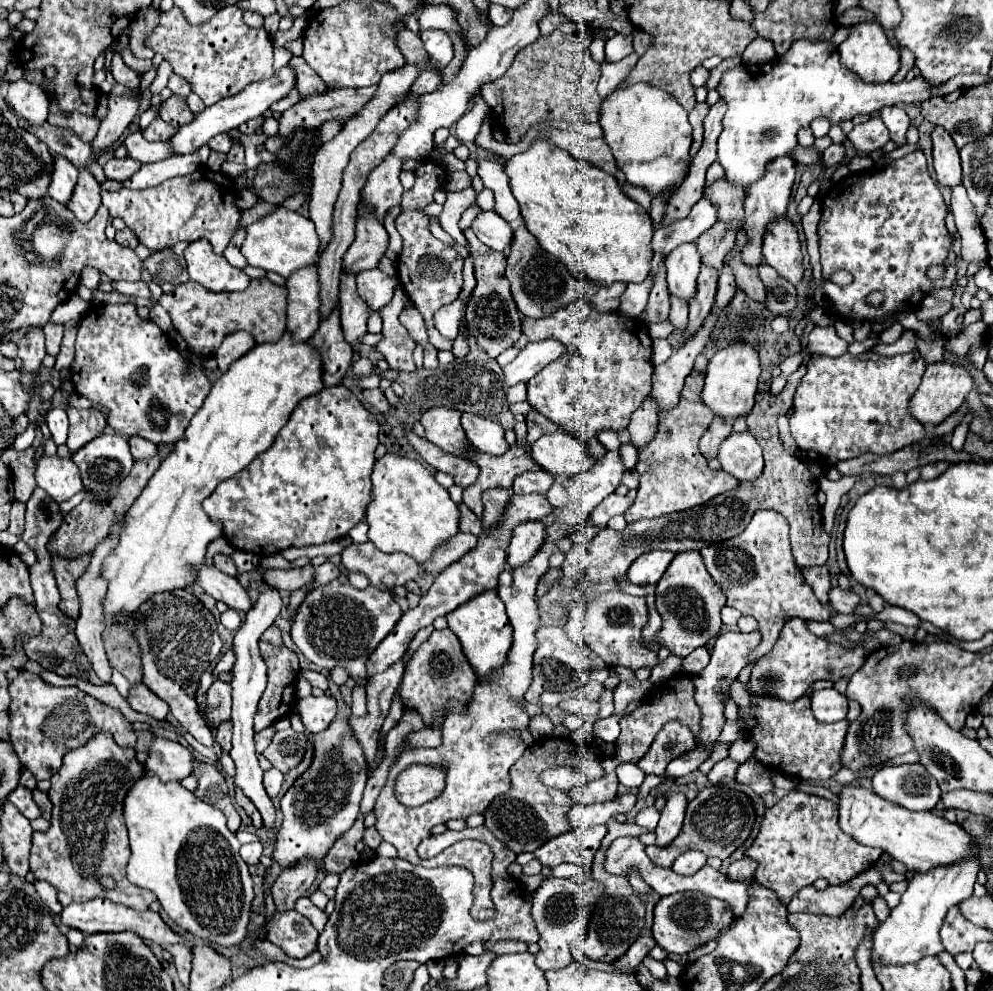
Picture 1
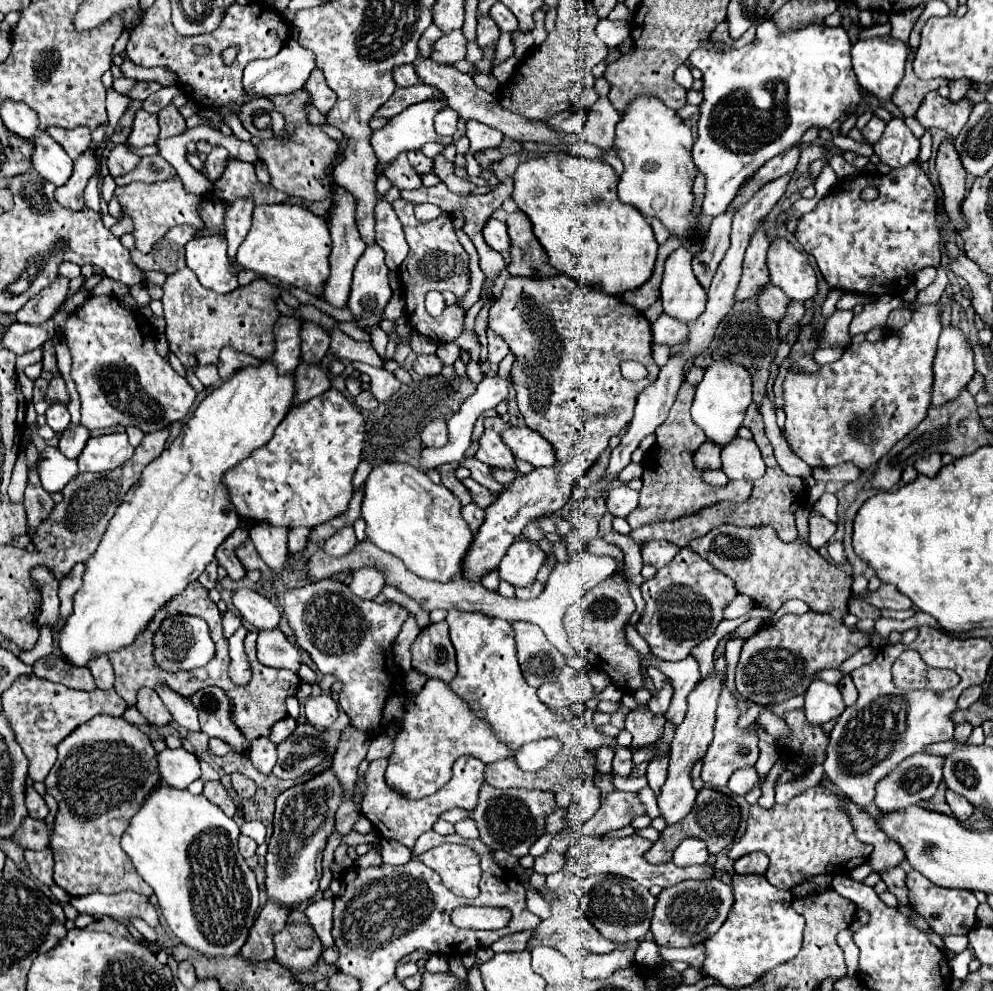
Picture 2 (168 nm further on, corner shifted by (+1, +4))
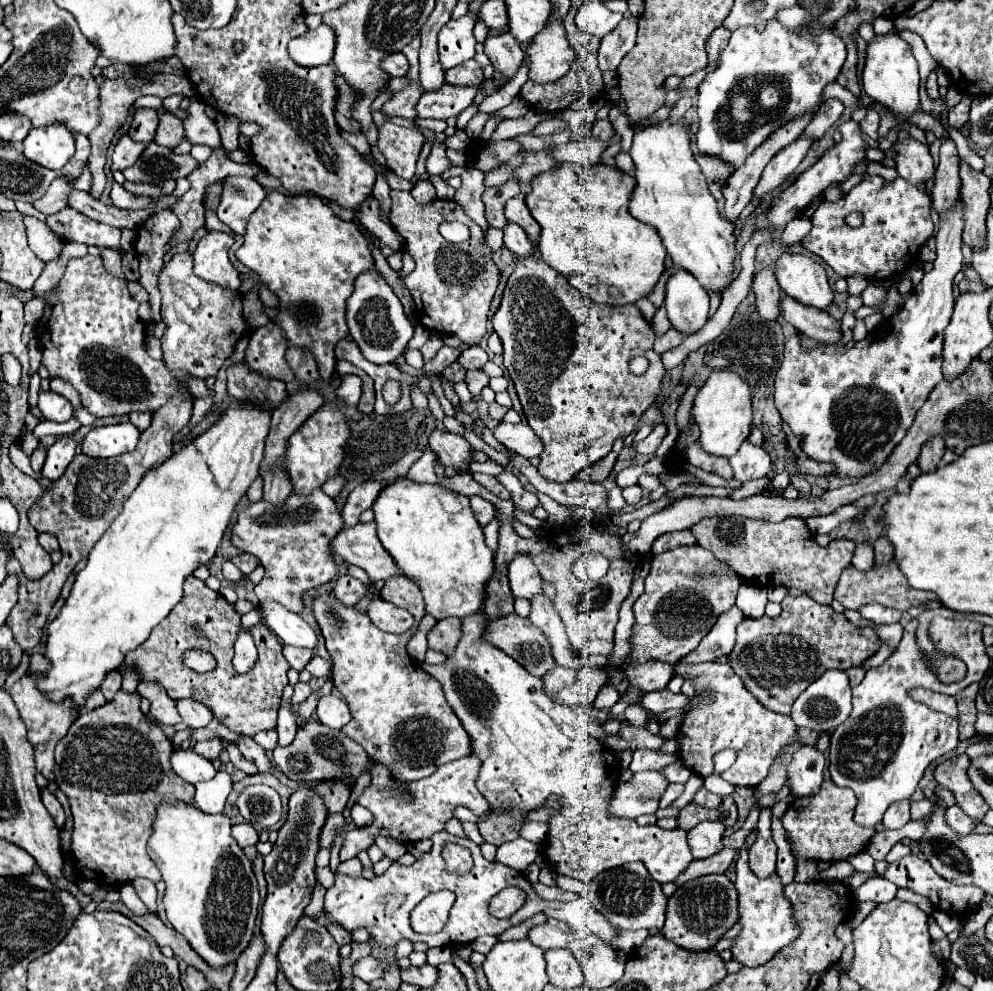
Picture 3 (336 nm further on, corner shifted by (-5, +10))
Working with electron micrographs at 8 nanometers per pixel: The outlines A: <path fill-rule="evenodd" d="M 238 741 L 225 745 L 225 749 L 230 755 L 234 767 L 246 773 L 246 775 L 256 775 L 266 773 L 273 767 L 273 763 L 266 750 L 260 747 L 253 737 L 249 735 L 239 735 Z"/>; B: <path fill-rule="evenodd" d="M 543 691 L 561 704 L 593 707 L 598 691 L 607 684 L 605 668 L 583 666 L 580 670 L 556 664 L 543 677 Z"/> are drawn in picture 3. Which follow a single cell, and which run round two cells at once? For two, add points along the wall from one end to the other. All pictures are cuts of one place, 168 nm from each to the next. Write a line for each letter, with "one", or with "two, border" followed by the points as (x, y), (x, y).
A: two, border (235, 743), (237, 749), (259, 772)
B: two, border (579, 670), (575, 682), (562, 688), (557, 693), (556, 698)

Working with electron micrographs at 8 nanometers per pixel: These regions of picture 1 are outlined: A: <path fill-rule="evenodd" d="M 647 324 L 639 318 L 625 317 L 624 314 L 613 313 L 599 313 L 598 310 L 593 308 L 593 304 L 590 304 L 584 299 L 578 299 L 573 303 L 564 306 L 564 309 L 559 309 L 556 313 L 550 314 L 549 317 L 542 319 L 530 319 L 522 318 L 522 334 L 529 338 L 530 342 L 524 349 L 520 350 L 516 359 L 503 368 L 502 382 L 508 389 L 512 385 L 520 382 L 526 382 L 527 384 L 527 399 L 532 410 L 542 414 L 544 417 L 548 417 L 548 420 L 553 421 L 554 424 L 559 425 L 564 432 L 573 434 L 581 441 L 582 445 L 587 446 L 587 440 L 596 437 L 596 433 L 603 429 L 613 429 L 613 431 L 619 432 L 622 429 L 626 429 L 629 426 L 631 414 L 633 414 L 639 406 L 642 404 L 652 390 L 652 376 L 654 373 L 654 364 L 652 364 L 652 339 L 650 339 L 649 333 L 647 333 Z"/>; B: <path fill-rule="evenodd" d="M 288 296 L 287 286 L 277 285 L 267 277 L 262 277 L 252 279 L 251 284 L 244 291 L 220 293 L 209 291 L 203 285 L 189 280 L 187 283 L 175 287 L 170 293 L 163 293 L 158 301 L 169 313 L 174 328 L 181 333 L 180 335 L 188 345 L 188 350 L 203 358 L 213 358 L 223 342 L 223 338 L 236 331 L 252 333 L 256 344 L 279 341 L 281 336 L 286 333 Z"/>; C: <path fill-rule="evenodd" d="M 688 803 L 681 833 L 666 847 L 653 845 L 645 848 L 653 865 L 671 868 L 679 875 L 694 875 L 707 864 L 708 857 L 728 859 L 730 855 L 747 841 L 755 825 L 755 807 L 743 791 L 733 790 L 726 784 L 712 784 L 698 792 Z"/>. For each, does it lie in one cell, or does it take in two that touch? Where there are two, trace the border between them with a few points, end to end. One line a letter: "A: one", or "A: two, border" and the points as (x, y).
A: two, border (530, 342), (551, 337), (559, 340), (564, 345), (565, 351), (526, 382)
B: one
C: two, border (707, 857), (700, 850), (685, 850), (670, 865), (671, 867)

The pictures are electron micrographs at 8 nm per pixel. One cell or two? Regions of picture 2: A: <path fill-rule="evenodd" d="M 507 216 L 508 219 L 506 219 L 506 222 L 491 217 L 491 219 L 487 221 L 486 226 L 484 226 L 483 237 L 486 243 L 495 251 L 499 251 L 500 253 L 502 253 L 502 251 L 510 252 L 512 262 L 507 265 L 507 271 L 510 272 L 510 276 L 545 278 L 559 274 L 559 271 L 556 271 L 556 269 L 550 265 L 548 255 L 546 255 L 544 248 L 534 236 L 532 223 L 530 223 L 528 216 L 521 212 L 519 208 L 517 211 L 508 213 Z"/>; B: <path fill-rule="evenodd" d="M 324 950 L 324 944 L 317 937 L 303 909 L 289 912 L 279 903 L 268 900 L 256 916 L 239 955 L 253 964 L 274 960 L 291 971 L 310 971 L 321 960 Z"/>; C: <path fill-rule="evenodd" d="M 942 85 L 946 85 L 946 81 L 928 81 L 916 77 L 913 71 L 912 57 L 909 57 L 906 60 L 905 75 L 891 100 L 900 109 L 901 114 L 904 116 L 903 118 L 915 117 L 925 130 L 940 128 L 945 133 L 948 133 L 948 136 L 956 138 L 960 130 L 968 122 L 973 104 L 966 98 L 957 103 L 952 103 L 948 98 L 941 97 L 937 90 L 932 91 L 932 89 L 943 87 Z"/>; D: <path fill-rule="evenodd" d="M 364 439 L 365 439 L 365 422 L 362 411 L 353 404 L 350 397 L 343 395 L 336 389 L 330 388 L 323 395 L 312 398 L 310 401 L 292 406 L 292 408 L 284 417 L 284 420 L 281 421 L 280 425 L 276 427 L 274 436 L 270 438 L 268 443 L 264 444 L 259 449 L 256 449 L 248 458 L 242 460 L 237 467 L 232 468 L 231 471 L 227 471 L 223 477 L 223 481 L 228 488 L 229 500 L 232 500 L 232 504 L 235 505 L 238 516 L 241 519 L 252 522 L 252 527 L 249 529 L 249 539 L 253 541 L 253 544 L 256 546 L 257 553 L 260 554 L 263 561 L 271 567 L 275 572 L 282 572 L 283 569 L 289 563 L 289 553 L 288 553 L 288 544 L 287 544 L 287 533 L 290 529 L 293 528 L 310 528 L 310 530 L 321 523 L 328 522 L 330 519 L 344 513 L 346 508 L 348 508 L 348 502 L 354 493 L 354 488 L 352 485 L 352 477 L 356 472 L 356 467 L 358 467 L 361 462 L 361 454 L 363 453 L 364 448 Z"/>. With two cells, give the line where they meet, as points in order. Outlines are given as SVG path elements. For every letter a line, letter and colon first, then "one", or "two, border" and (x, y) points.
A: two, border (505, 222), (510, 241), (509, 251)
B: two, border (289, 912), (283, 927), (272, 938), (274, 959)
C: two, border (931, 91), (921, 100), (916, 109), (915, 116)
D: two, border (253, 524), (266, 522), (280, 525), (288, 530)

